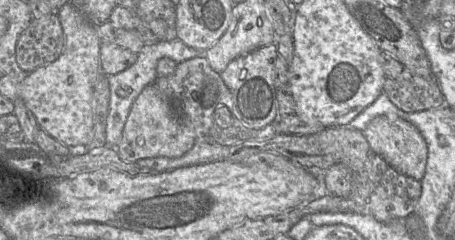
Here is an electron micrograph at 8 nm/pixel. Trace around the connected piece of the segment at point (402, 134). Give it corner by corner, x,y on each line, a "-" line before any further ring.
383,115
375,117
363,131
371,149
381,156
395,170
421,180
425,174
428,148
419,130
397,115

